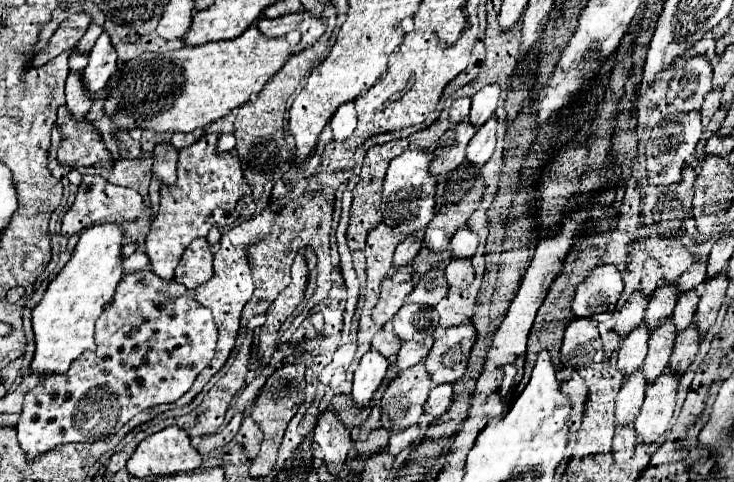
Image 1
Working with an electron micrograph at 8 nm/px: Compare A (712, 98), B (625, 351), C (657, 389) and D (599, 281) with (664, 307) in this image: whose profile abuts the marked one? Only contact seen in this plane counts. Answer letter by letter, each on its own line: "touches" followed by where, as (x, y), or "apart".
A: apart
B: touches (647, 325)
C: apart
D: apart

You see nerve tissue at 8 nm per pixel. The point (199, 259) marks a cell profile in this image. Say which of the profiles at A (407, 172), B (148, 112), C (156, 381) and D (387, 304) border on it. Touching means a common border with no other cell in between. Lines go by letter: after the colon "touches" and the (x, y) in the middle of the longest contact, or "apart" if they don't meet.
A: apart
B: apart
C: touches (182, 285)
D: apart

